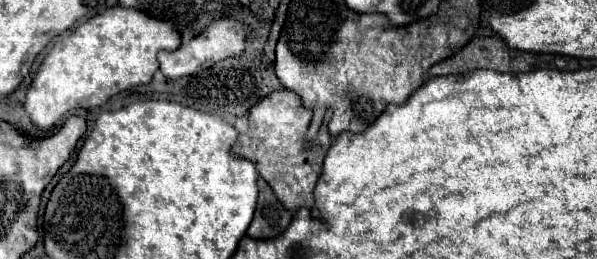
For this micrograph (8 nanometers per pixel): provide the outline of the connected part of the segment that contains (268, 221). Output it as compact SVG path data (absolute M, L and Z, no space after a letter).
M258 178L258 190L260 192L258 192L254 220L252 220L250 228L246 230L246 234L252 238L274 238L288 228L288 224L292 220L292 212L288 212L278 202L278 198L274 196L272 188L268 186L268 182L264 178Z

